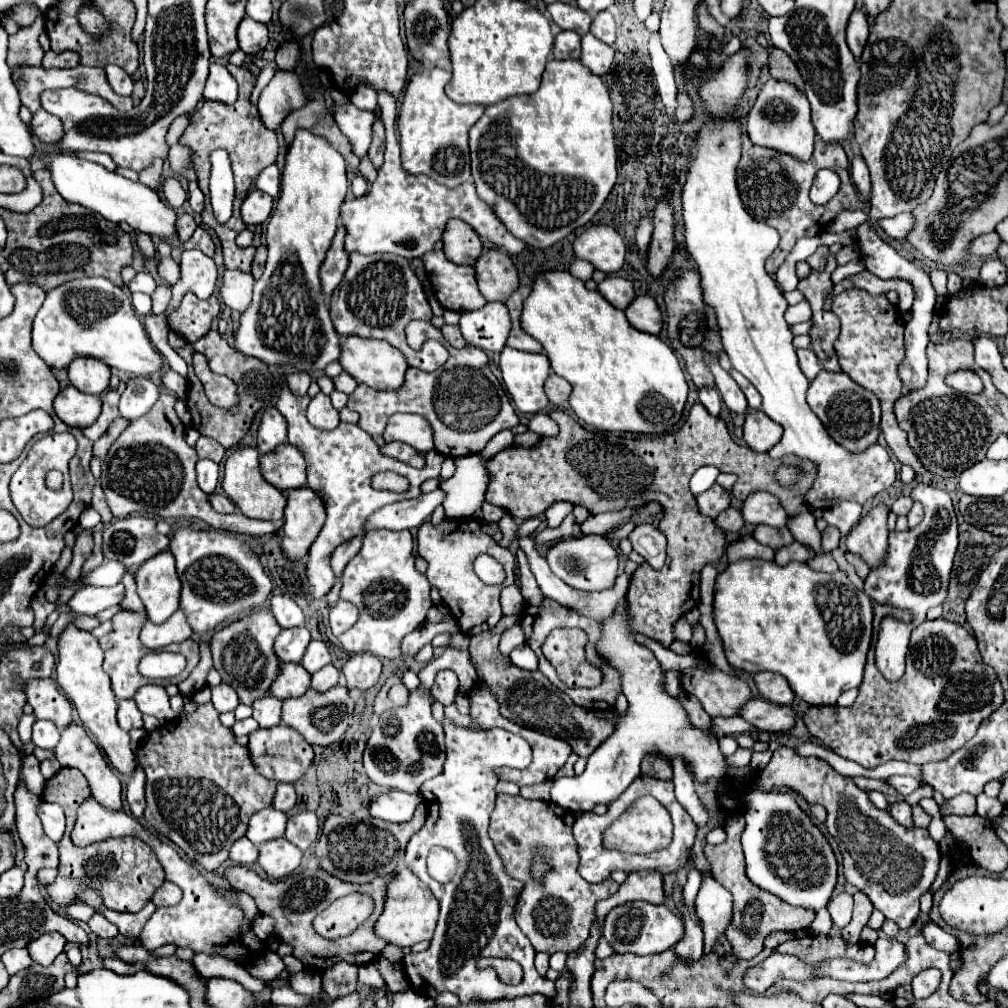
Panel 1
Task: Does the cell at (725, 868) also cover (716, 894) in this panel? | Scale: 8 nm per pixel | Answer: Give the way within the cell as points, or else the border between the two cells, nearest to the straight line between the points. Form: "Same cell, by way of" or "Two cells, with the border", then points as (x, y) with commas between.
Two cells, with the border (711, 869), (713, 871), (713, 874), (715, 875), (715, 878), (732, 894), (732, 918), (731, 923), (727, 926), (724, 935)

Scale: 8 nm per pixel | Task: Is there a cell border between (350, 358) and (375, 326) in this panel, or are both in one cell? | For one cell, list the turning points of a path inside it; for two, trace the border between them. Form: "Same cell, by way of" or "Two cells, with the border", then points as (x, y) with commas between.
Two cells, with the border (342, 339), (347, 336), (358, 336), (389, 342), (389, 344), (403, 352), (404, 357), (407, 359), (408, 367)

